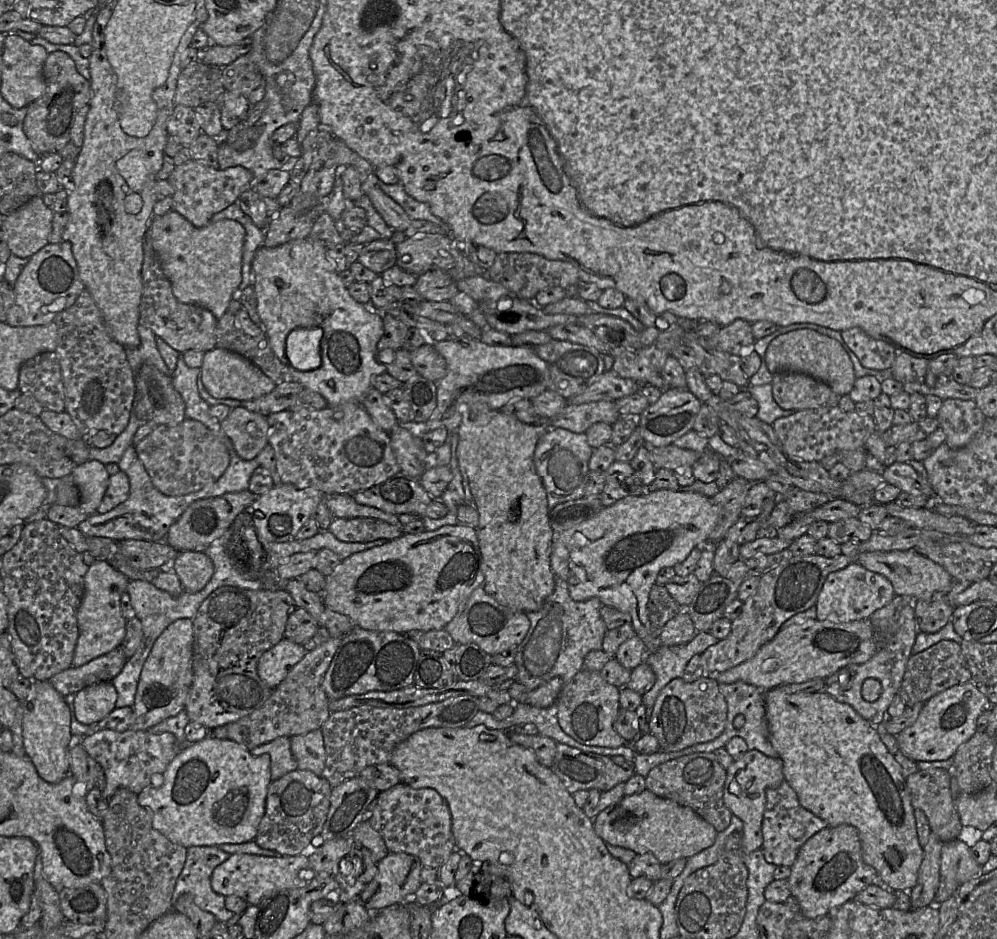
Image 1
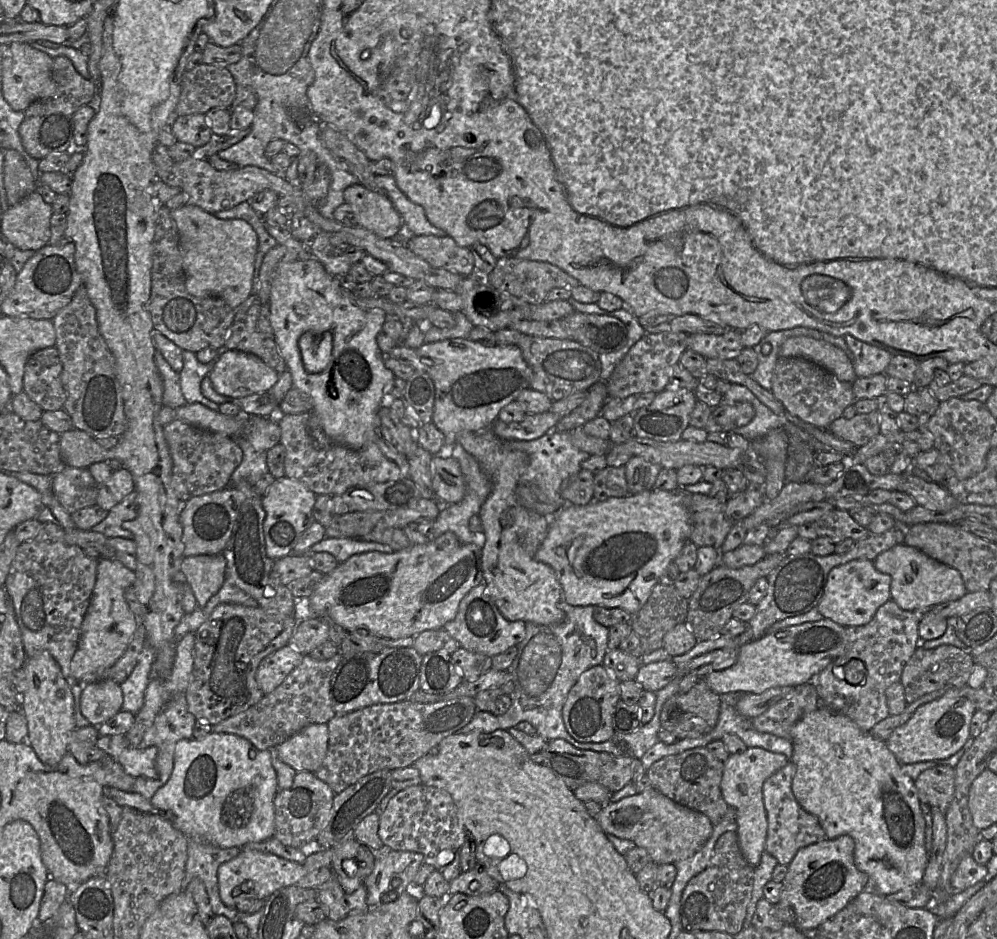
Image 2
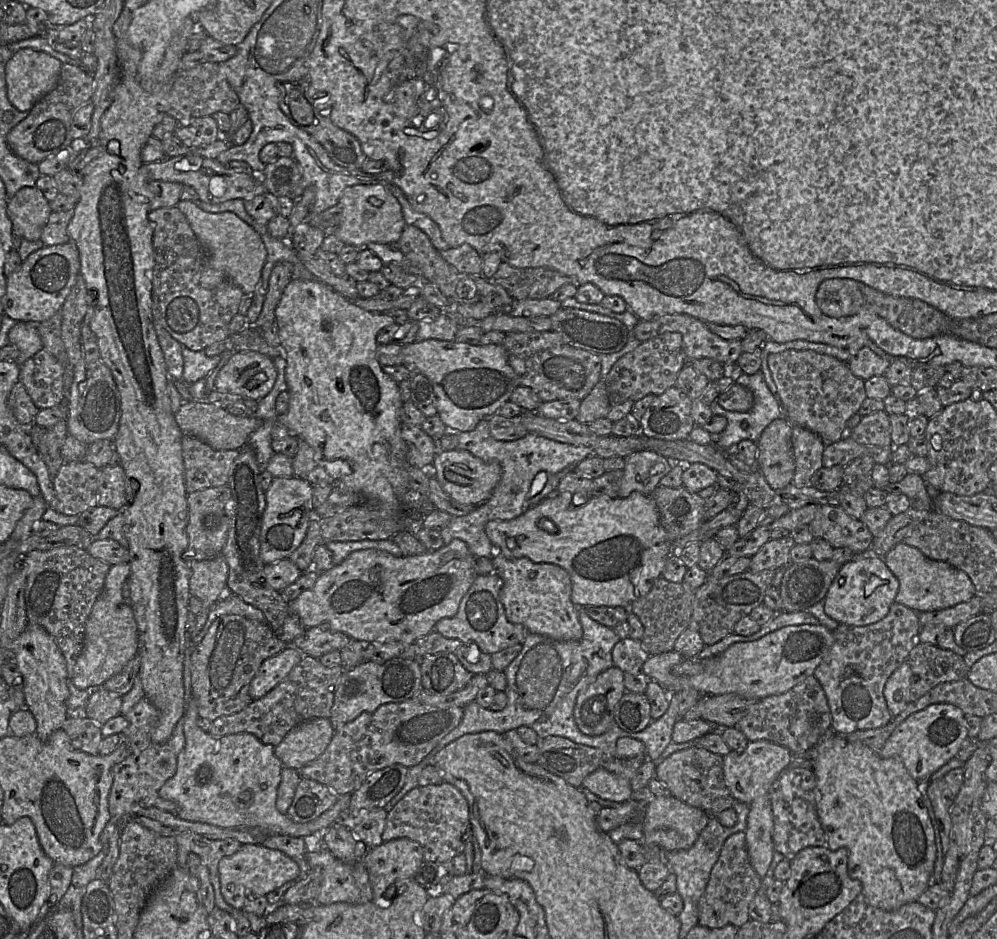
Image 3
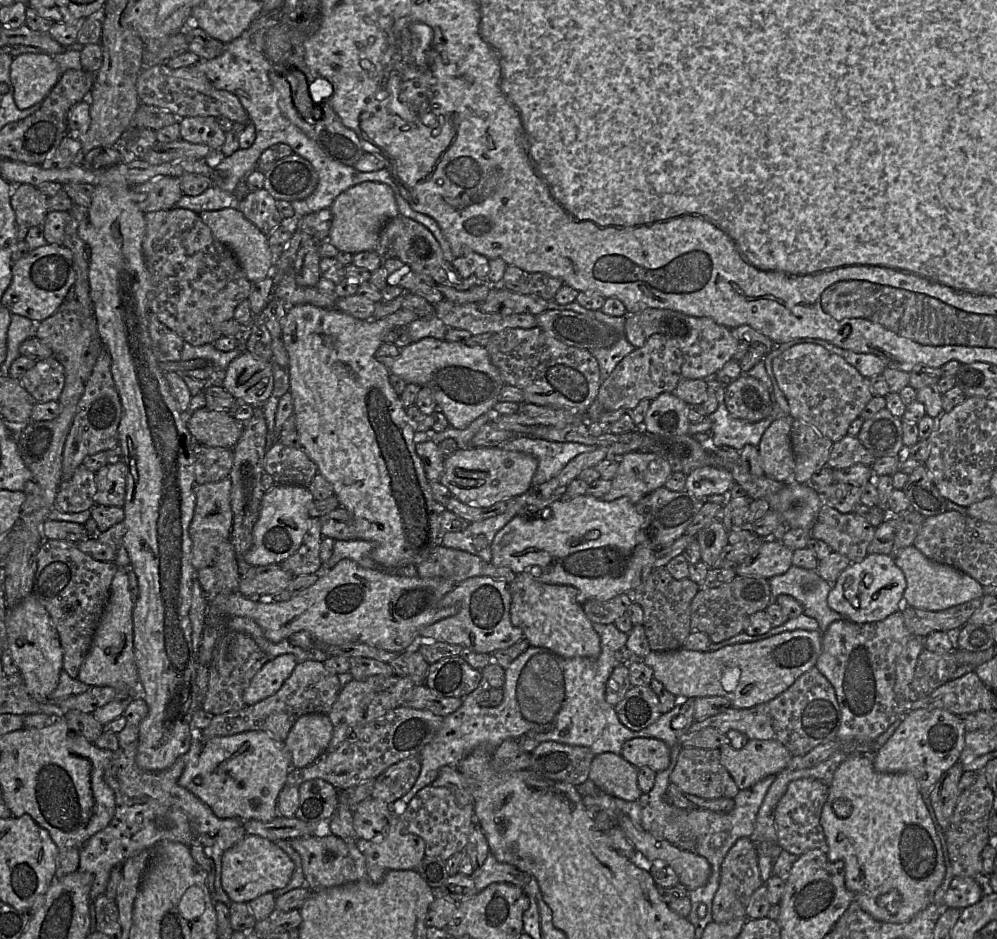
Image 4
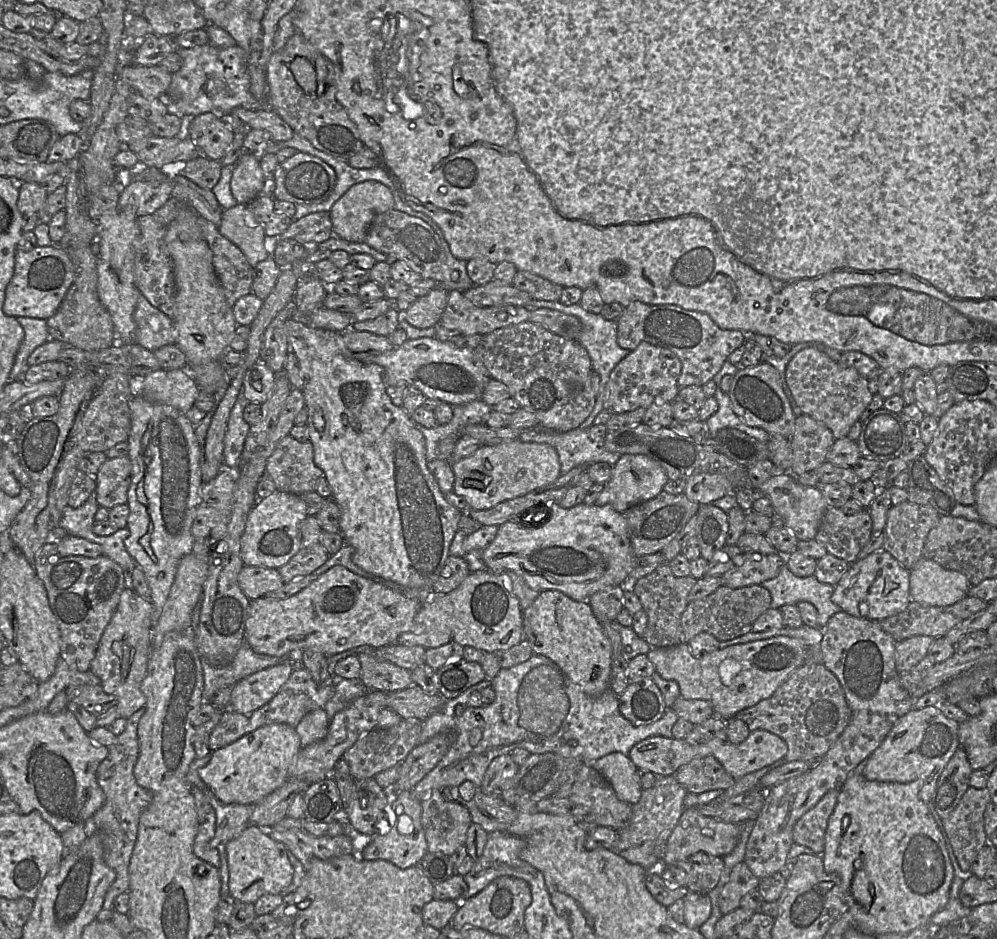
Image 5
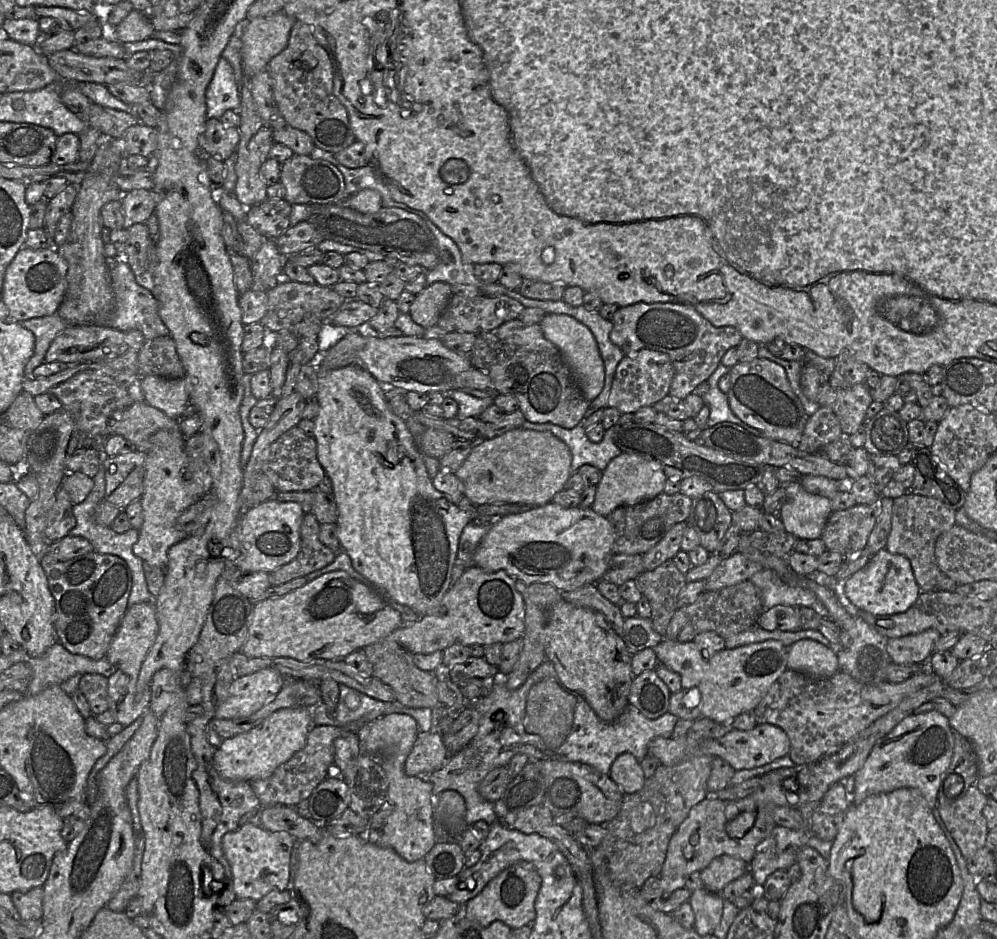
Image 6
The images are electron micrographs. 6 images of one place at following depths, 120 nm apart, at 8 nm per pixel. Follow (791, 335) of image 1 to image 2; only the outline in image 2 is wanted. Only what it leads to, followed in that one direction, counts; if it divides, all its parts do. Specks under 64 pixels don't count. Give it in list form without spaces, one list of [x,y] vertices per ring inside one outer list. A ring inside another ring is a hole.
[[[807,336],[787,338],[779,349],[779,357],[801,357],[822,366],[840,381],[853,383],[857,376],[851,360],[840,348]]]

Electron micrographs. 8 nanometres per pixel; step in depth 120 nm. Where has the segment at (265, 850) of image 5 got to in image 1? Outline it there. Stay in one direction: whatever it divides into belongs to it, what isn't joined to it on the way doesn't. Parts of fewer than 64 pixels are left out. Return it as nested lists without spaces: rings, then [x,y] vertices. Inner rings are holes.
[[[232,854],[217,866],[211,876],[212,889],[225,897],[237,896],[249,905],[258,906],[273,893],[286,889],[300,888],[312,878],[306,855],[267,857],[254,854]]]

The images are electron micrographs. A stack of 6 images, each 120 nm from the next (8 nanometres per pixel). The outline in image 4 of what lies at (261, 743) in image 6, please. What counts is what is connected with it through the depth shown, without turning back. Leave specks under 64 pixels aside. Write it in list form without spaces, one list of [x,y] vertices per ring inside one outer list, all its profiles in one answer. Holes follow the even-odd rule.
[[[248,731],[205,741],[197,763],[186,765],[178,779],[178,784],[209,806],[218,818],[271,821],[278,816],[277,799],[286,785],[291,768],[291,758],[285,749],[284,742],[275,740],[264,731]]]

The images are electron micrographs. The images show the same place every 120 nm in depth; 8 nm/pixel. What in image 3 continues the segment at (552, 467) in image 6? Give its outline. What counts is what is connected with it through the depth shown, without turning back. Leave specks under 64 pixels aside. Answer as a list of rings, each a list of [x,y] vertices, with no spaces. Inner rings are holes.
[[[465,450],[439,451],[432,467],[443,491],[456,502],[480,505],[487,501],[502,475],[501,465],[496,461],[484,461]]]

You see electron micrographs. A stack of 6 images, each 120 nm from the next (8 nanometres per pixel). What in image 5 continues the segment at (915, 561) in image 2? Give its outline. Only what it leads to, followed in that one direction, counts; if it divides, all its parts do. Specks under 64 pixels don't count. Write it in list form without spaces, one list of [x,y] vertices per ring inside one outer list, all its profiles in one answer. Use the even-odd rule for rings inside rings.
[[[923,557],[910,572],[911,601],[929,606],[949,606],[968,595],[970,582],[966,576],[958,571],[943,568],[933,560]]]

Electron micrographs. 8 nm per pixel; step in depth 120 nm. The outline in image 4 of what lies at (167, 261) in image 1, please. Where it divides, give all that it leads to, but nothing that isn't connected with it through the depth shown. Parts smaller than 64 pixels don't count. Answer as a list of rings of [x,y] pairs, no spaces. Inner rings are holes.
[[[224,208],[217,211],[204,211],[198,215],[210,228],[213,236],[231,249],[250,282],[263,280],[270,275],[274,257],[268,245],[268,236],[247,220],[239,209]]]

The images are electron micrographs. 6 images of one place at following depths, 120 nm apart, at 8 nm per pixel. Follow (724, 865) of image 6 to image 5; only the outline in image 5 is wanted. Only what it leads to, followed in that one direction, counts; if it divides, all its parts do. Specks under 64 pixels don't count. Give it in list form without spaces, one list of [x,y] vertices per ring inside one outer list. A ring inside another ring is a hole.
[[[698,852],[675,864],[687,874],[686,888],[689,892],[707,894],[718,884],[724,868],[722,857]]]

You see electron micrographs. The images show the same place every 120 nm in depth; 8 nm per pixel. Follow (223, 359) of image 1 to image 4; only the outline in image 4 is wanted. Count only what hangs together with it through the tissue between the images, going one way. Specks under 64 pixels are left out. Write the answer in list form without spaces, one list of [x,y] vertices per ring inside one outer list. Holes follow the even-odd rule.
[[[244,351],[225,370],[222,387],[241,403],[261,406],[272,394],[274,364]]]

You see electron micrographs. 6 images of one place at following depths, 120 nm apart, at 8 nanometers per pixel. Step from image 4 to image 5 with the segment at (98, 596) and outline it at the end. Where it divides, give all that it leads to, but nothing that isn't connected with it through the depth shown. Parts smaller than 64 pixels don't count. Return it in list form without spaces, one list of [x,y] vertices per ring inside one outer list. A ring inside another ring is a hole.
[[[49,540],[42,546],[33,566],[43,582],[60,630],[60,657],[75,670],[89,670],[101,636],[126,588],[121,566],[104,555],[96,558],[62,556],[55,540]]]

